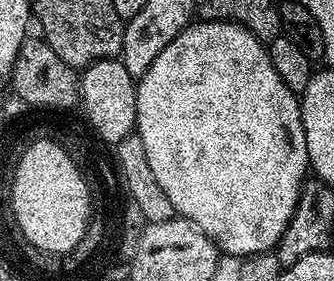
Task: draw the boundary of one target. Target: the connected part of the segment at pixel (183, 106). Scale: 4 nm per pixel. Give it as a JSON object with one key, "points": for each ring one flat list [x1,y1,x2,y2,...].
{"points":[[197,20,191,25,187,25,185,29,176,36,170,43,170,47,166,47,166,51,162,51,162,55,158,55,158,59,154,59,154,63,150,63,150,71,146,71,146,75,139,77,136,83,136,128,135,133,142,139,142,147,146,147,146,160,150,162,150,171,154,171,154,179,158,179,158,184,162,187,162,191,166,191,166,195,170,198,170,203,174,203,177,214,185,217,186,220,194,222,205,233,211,237,213,243,221,254,239,257,253,257,256,253,271,253,279,245,282,235,286,231,286,227,290,223,290,219,296,210,296,204,300,198,300,190,304,188,304,182,310,173,308,163,308,152,306,151,306,135,302,127,302,115,300,114,300,102,297,94,290,91,290,87,286,87,286,83,282,83,282,79,278,79,278,71,274,71,274,63,270,63,270,55,266,48,265,42,259,41,249,29,244,29,241,25,235,25,232,21,205,21]]}

